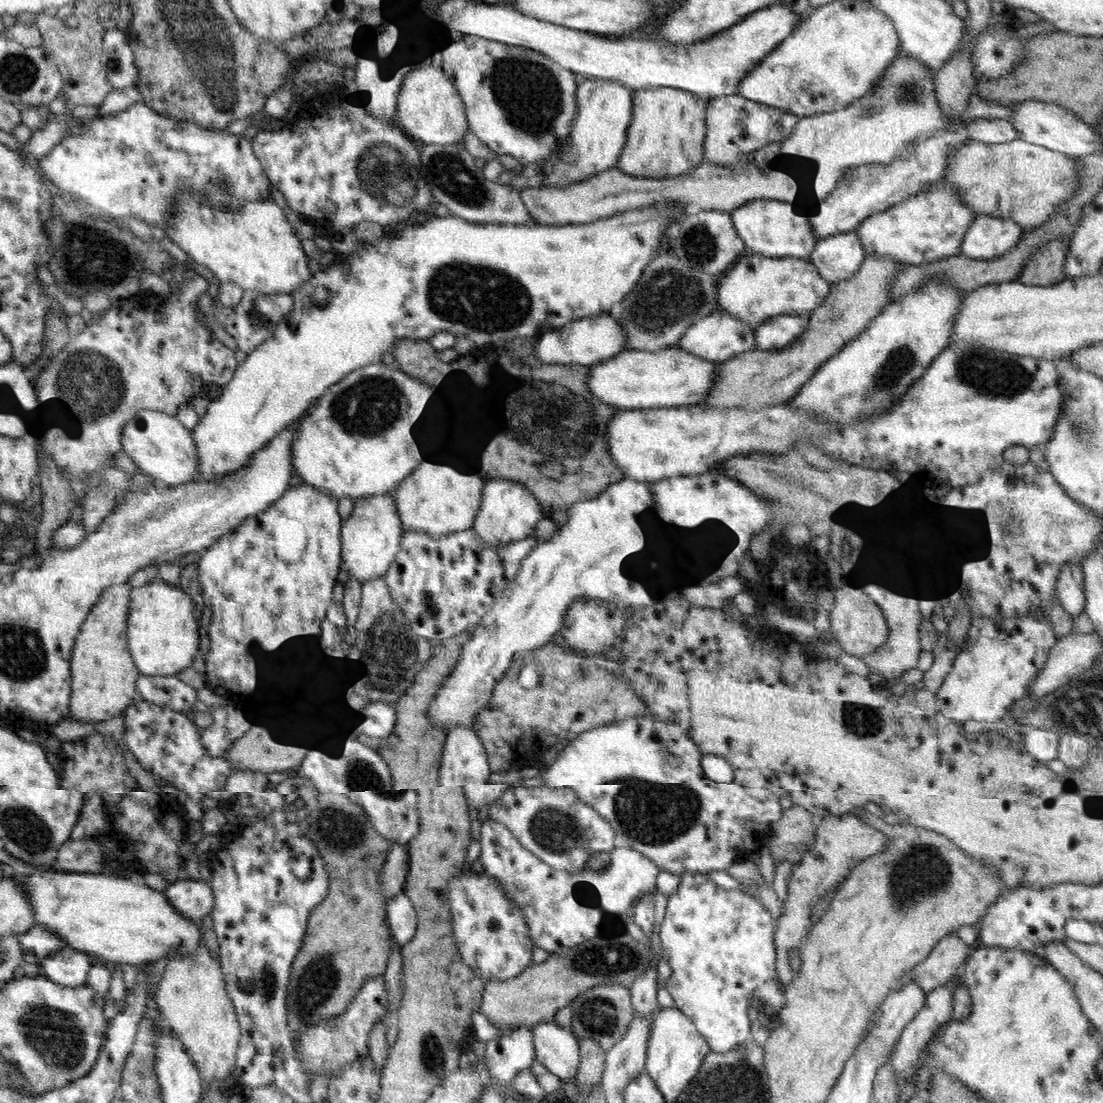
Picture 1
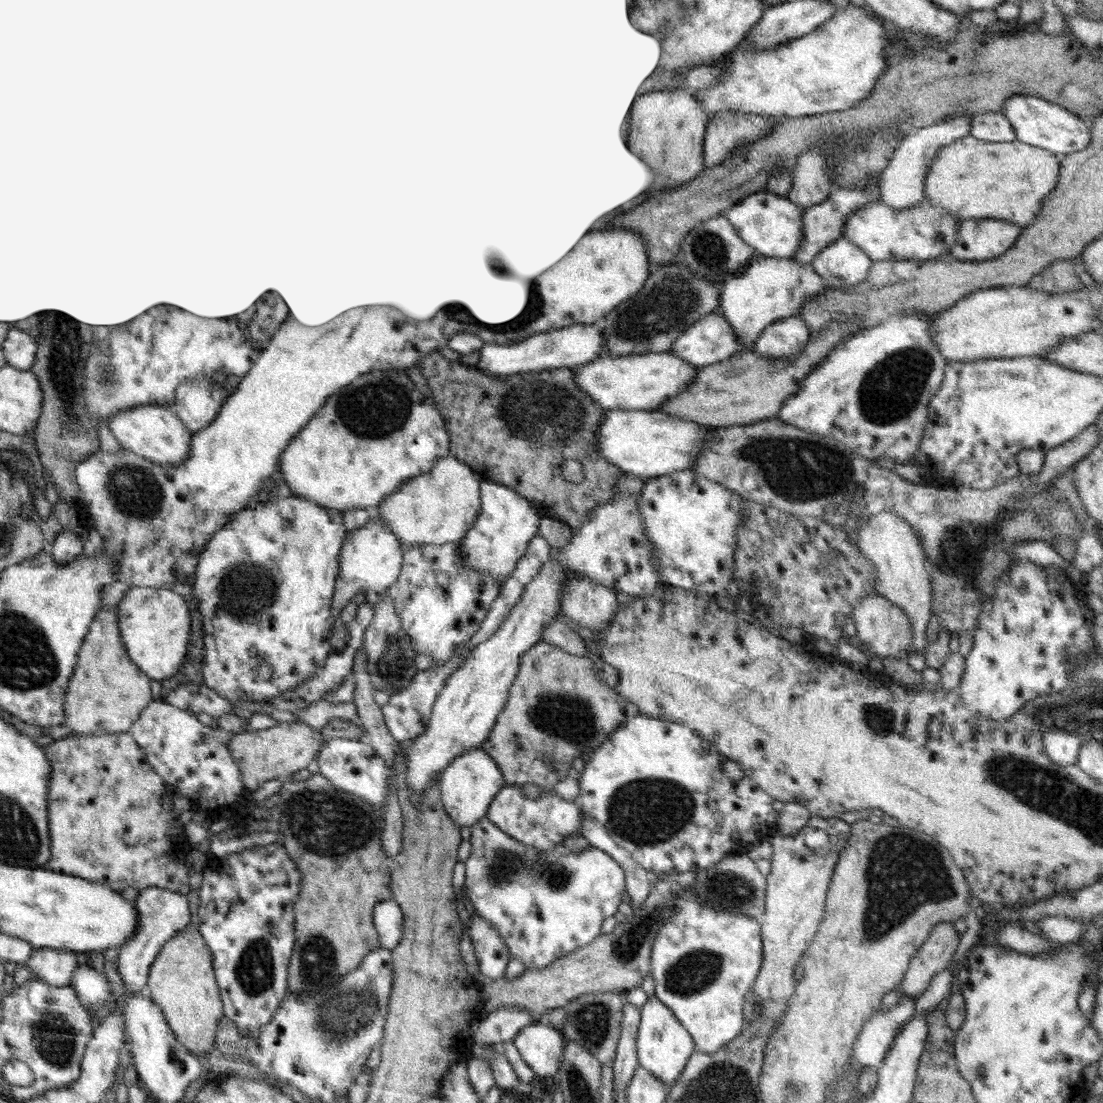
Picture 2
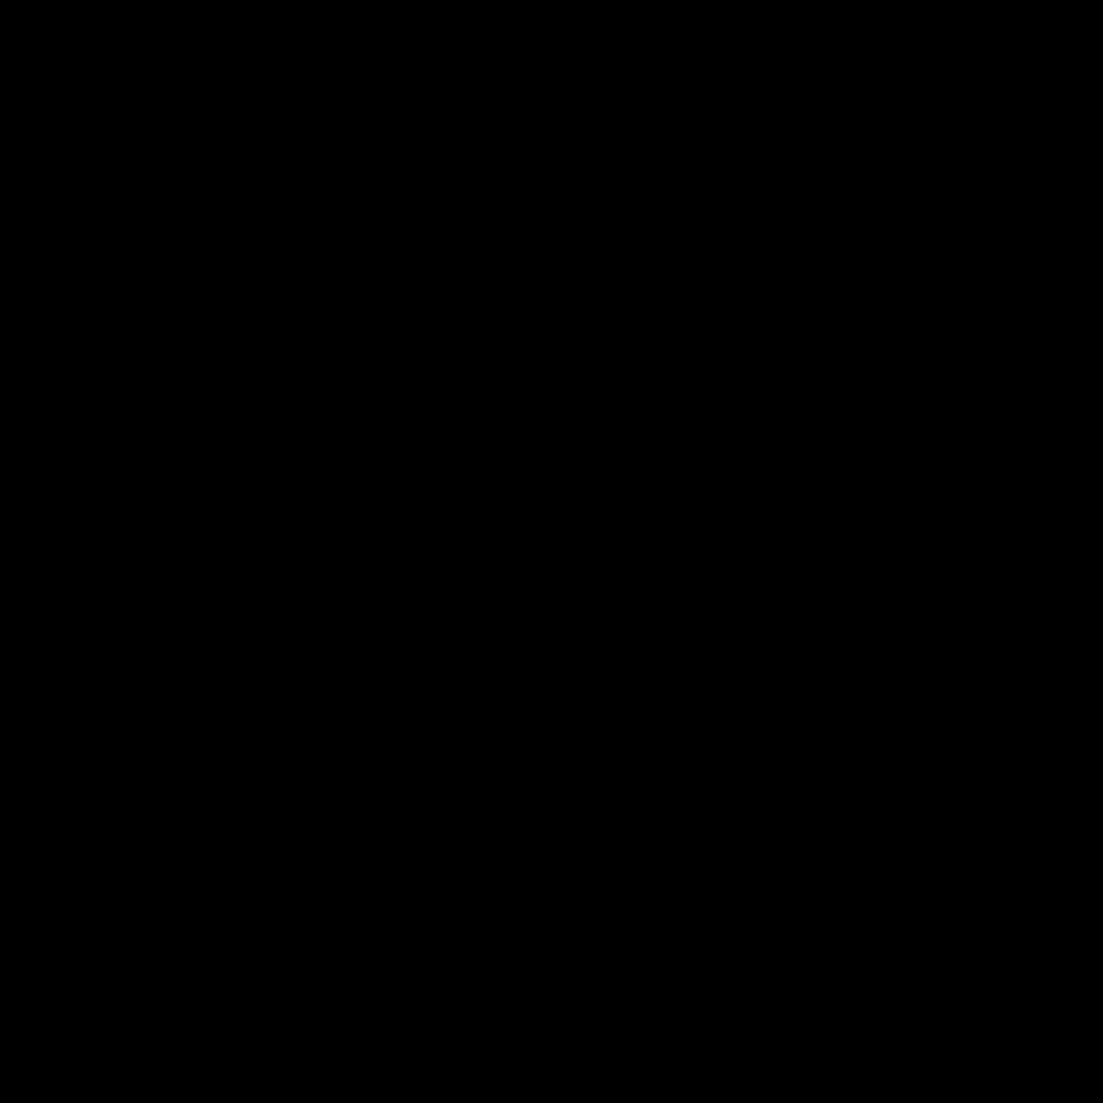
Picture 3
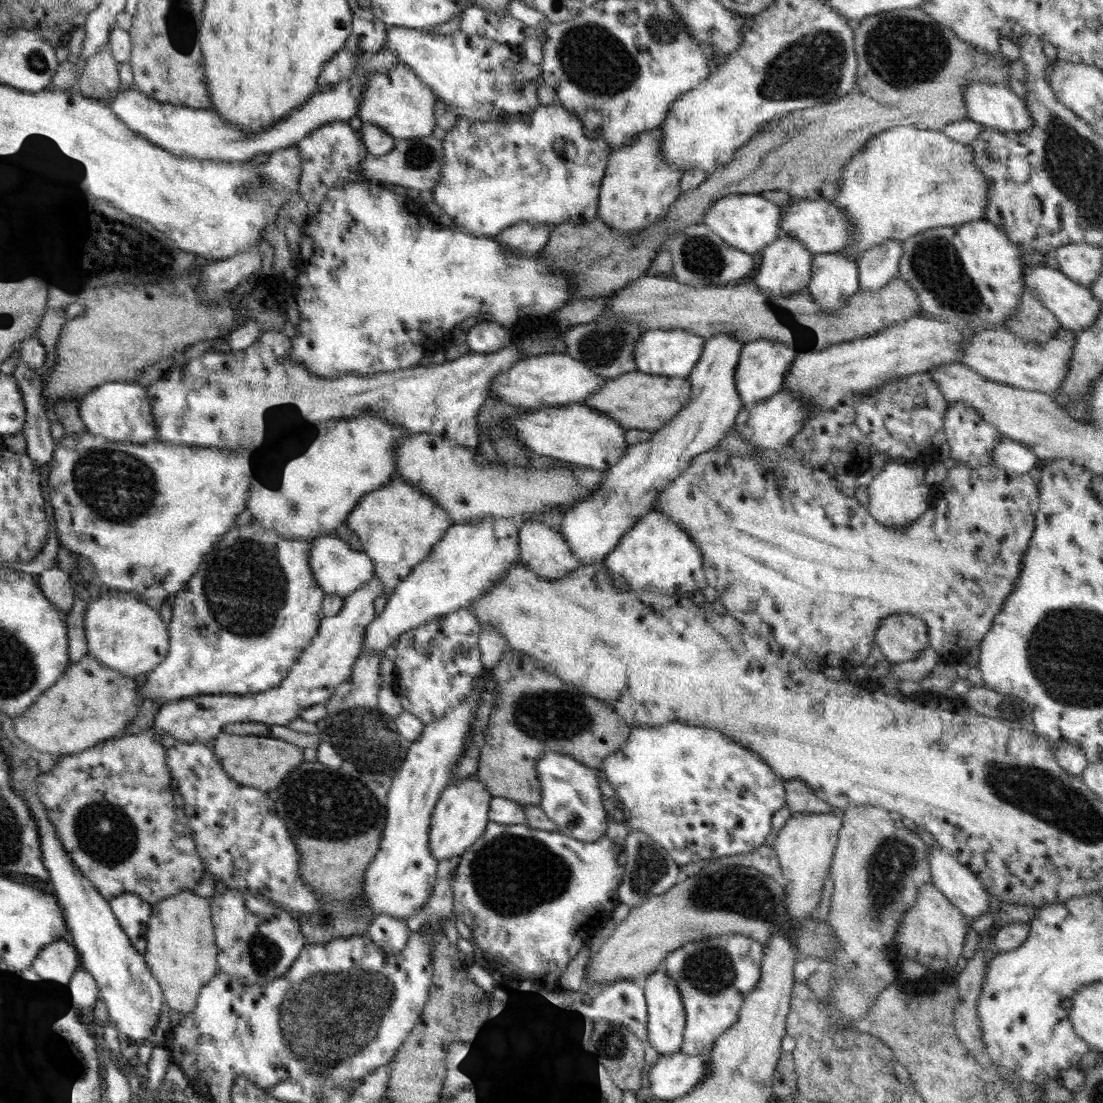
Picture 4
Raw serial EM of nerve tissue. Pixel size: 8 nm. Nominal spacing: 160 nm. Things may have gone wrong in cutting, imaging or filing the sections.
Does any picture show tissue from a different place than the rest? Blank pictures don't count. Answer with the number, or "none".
none

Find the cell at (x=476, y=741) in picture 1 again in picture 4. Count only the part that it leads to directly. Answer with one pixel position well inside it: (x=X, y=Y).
(x=462, y=815)

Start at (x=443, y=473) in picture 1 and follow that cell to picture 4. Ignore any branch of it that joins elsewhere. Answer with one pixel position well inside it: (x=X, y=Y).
(x=398, y=525)

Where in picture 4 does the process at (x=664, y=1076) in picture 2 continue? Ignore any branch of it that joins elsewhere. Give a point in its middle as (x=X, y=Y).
(x=666, y=1014)

